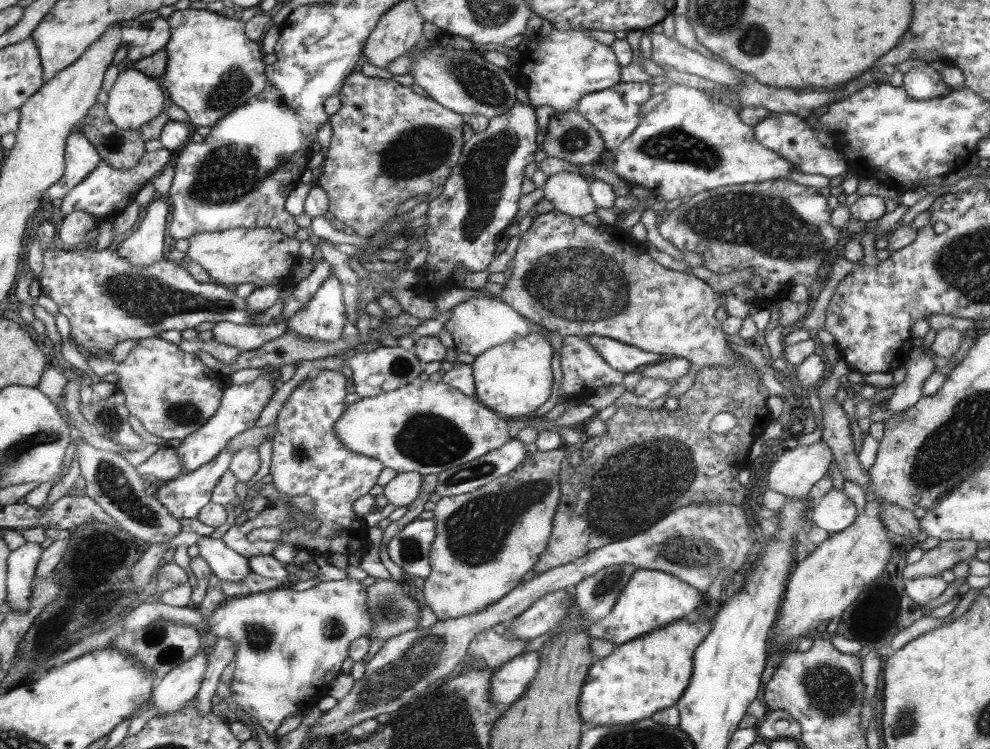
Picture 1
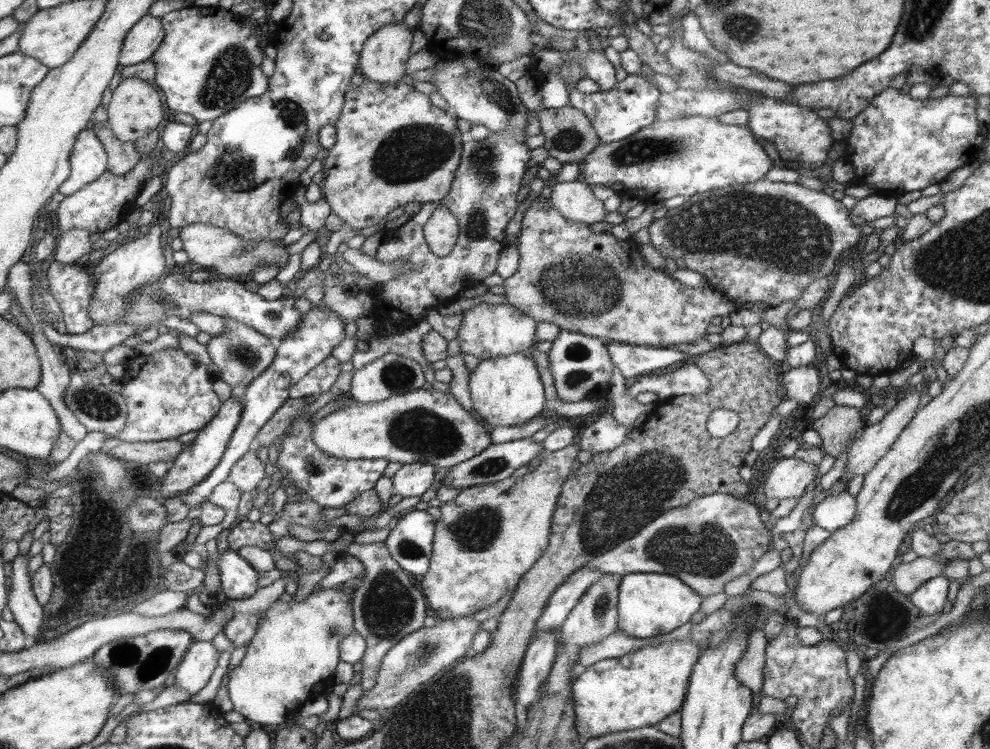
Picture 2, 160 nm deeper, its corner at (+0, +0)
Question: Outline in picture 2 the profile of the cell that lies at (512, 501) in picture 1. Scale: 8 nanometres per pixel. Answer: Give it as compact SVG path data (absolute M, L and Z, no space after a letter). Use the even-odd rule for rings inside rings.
M581 442L570 444L567 449L545 452L540 465L524 476L466 488L451 502L440 507L442 516L435 522L434 553L431 567L423 574L422 588L429 606L437 619L448 620L466 617L484 610L506 596L522 580L523 575L535 567L550 544L551 522L558 508L563 486L579 464L577 457Z

